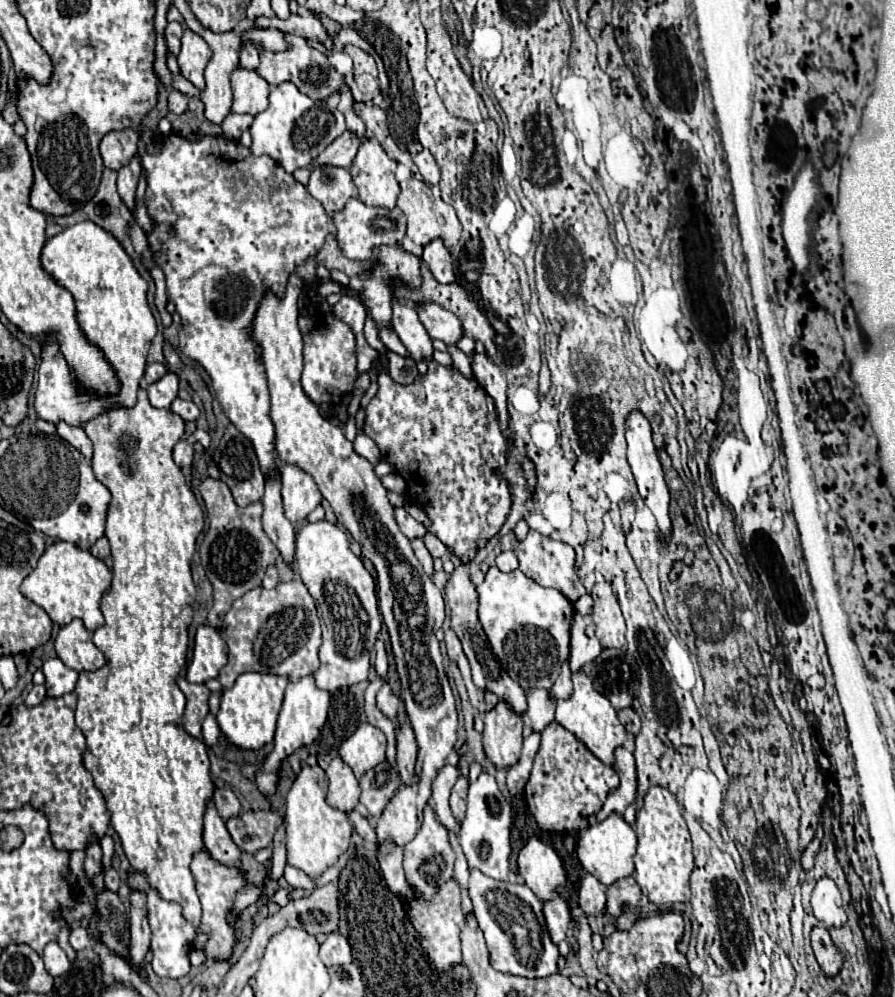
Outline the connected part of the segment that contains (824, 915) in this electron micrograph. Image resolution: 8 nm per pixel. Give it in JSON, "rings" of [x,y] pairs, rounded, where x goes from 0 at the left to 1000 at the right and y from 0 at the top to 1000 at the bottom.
{"rings":[[[916,882],[907,894],[909,920],[923,930],[939,932],[947,926],[947,918],[941,910],[941,900],[930,882]]]}

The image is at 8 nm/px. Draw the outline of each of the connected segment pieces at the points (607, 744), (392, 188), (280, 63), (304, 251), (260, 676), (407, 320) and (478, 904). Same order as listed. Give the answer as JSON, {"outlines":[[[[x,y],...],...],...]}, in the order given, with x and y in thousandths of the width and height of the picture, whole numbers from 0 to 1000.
{"outlines":[[[[650,673],[639,675],[639,683],[641,683],[641,693],[639,693],[639,697],[635,701],[623,703],[621,723],[630,731],[641,735],[673,765],[684,767],[686,765],[686,751],[697,745],[699,731],[691,723],[688,711],[684,709],[684,705],[664,691],[664,687],[661,687],[661,683],[659,683],[659,679],[655,675],[650,675]]],[[[407,139],[402,143],[400,155],[391,165],[391,174],[393,174],[396,186],[400,188],[400,196],[404,204],[413,208],[431,208],[431,210],[442,208],[442,198],[445,198],[445,182],[440,178],[442,161],[431,155],[431,151],[425,147],[420,139]]],[[[326,33],[320,35],[320,41],[324,45],[320,51],[306,53],[299,49],[291,49],[291,67],[286,69],[286,73],[291,77],[295,77],[302,85],[313,85],[317,81],[324,81],[340,95],[344,95],[346,99],[353,99],[353,101],[364,101],[371,93],[375,93],[382,87],[382,83],[384,83],[382,75],[366,63],[366,57],[362,53],[346,47],[340,37],[333,37]]],[[[170,133],[156,137],[154,149],[159,168],[165,172],[161,202],[172,220],[172,232],[165,236],[165,244],[174,252],[174,264],[183,268],[188,300],[203,318],[201,350],[206,356],[221,362],[237,378],[248,412],[259,426],[282,442],[295,478],[308,478],[315,464],[308,454],[306,426],[299,418],[302,396],[297,376],[286,358],[286,344],[279,340],[279,326],[295,292],[304,290],[315,298],[320,282],[331,266],[342,258],[353,256],[362,246],[366,216],[340,186],[308,168],[306,159],[284,157],[279,155],[279,149],[273,149],[264,141],[230,137],[223,143],[212,143],[190,135],[172,145],[168,135]]],[[[282,673],[282,675],[270,675],[264,681],[261,689],[250,691],[241,721],[244,721],[246,733],[255,739],[255,743],[270,751],[291,751],[295,745],[302,745],[306,741],[308,719],[315,709],[320,687],[322,687],[320,679]]],[[[440,304],[438,308],[438,330],[456,350],[460,360],[483,360],[483,344],[472,328],[465,310],[456,304]]],[[[525,872],[523,898],[530,908],[534,930],[541,936],[547,966],[556,974],[590,982],[606,982],[621,976],[623,950],[617,946],[606,918],[606,904],[588,890],[570,884],[554,884],[534,872]]]]}

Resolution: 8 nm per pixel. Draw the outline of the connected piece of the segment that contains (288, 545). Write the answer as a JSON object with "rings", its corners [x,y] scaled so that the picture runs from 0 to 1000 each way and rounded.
{"rings":[[[313,478],[297,480],[297,496],[293,498],[293,507],[295,507],[293,527],[297,537],[308,547],[317,565],[328,565],[331,533],[328,527],[317,519],[315,498],[313,498]]]}

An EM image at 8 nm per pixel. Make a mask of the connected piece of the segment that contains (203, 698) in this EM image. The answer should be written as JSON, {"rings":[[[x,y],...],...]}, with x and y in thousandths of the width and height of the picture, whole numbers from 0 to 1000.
{"rings":[[[208,681],[197,683],[203,695],[208,697],[208,715],[203,719],[208,735],[212,735],[219,741],[226,741],[226,723],[232,717],[232,699],[235,691],[230,687],[215,687]]]}

